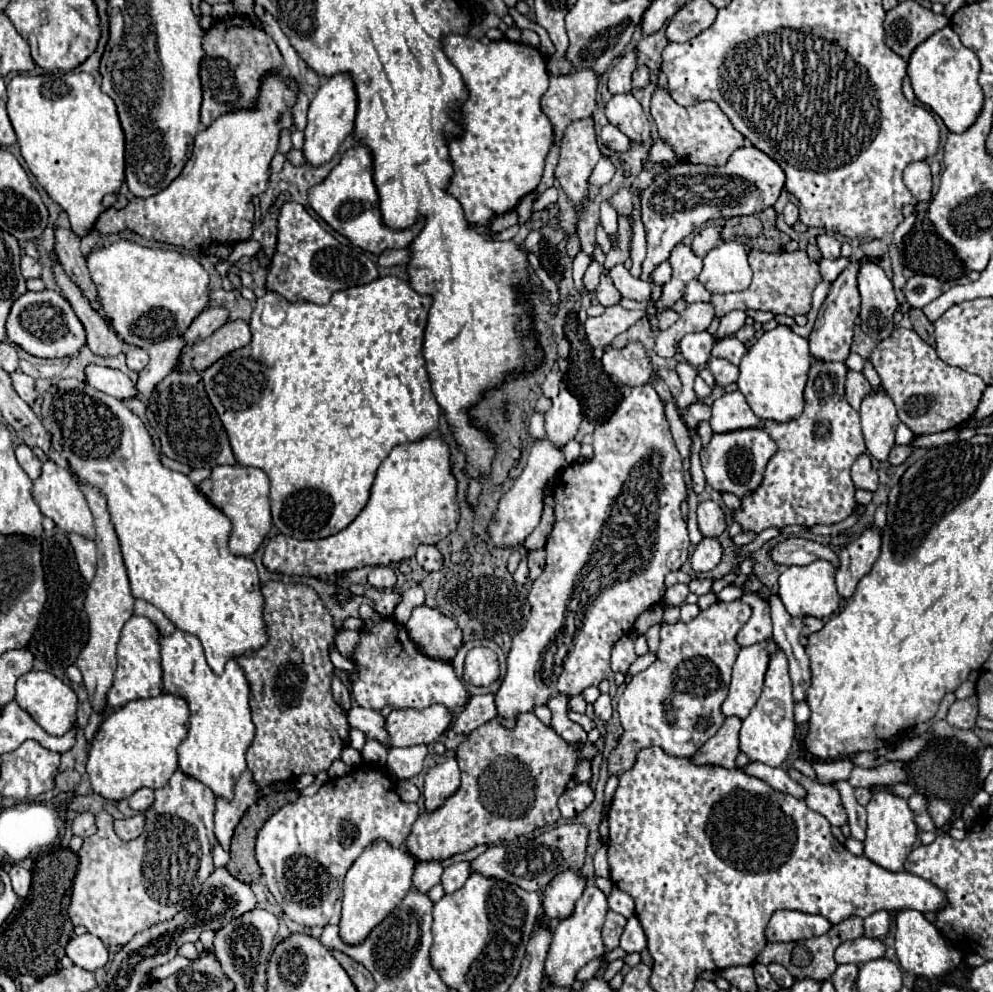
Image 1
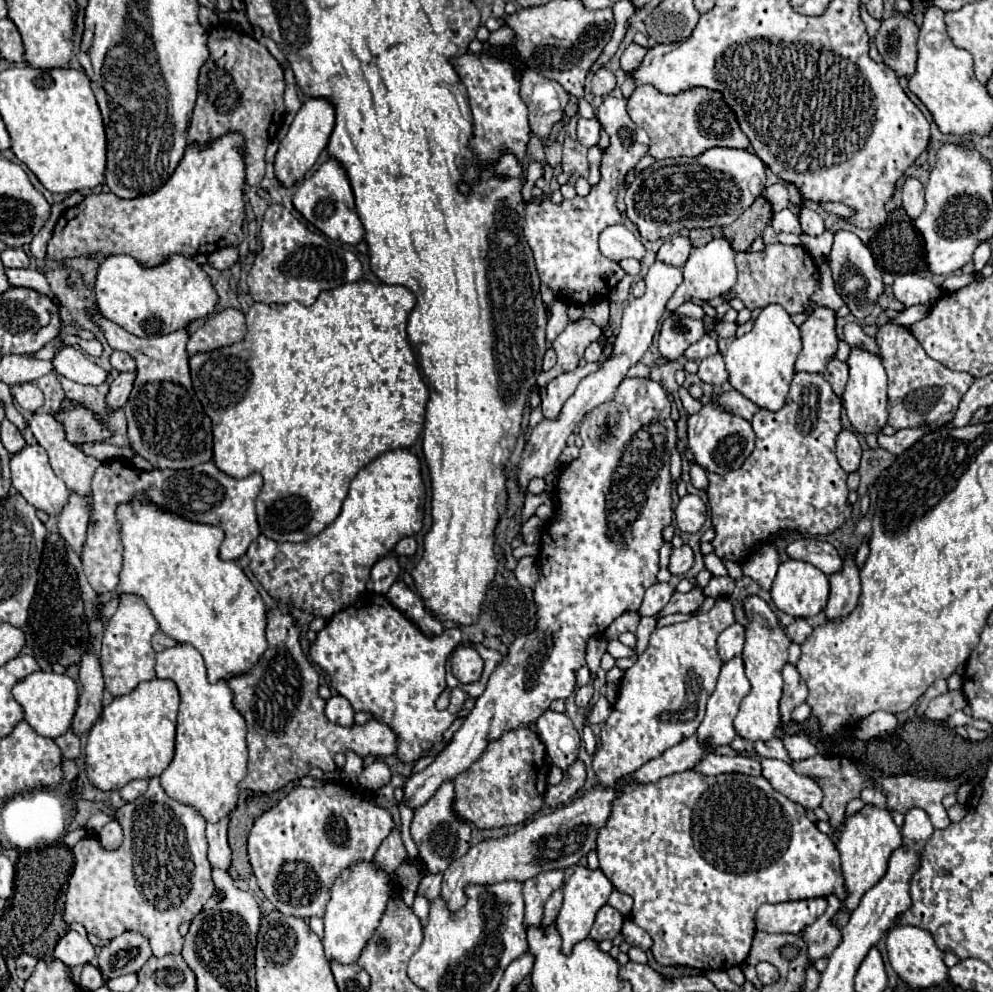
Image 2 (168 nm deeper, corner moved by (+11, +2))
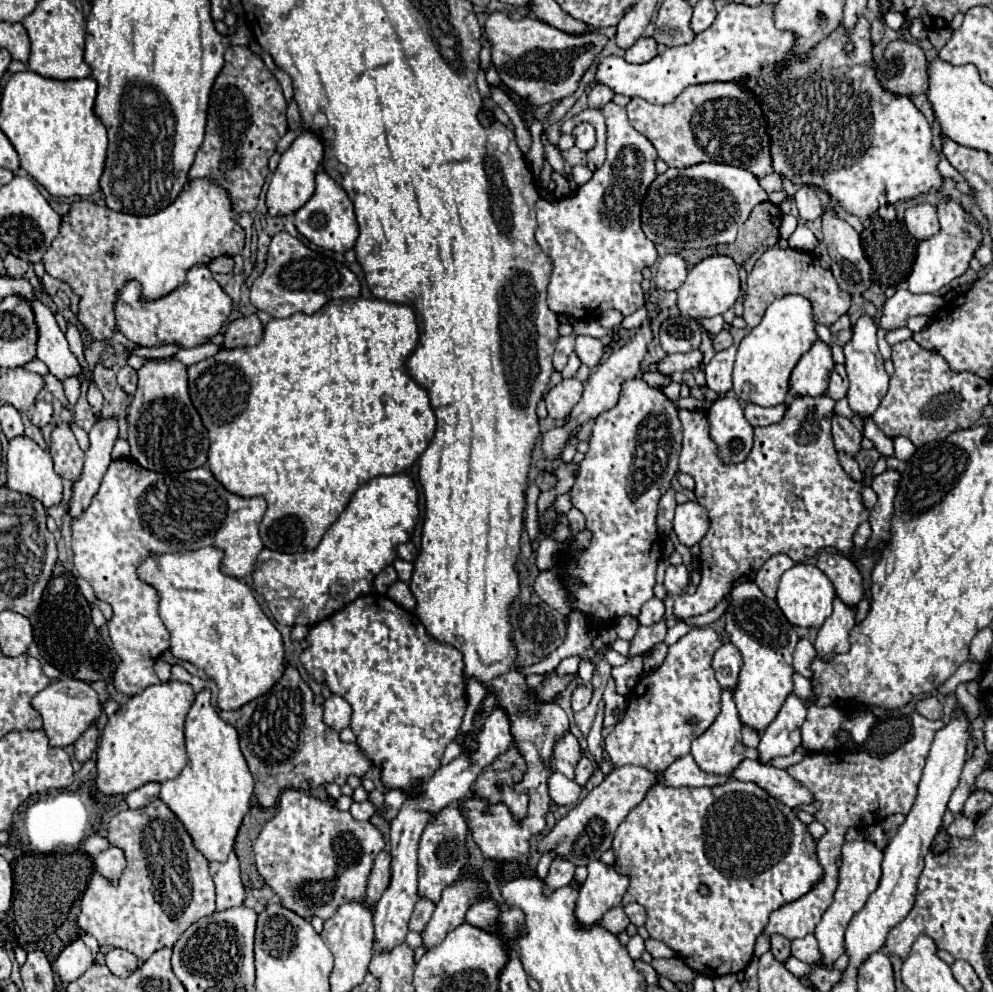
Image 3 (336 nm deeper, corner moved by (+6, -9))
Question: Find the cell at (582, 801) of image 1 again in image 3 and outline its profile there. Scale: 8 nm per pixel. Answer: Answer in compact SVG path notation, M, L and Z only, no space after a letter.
M583 756L581 762L579 762L577 768L575 768L575 778L573 778L573 782L583 788L583 786L587 784L587 780L591 778L591 772L593 772L593 766L591 766L591 762Z

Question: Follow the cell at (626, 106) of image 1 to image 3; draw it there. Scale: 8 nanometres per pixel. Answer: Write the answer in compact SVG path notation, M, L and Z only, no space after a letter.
M609 102L601 112L607 120L605 164L575 194L555 202L537 200L535 204L539 224L535 238L553 262L547 304L555 314L569 318L597 318L609 308L625 316L633 314L645 302L639 286L641 270L657 260L655 244L643 234L639 218L643 194L657 176L657 150L629 124L625 108Z

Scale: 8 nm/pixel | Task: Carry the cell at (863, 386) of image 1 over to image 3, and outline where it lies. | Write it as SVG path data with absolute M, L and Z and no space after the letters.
M837 364L831 372L831 380L829 380L829 388L827 388L827 396L831 396L833 400L841 400L847 396L849 390L849 378L845 372L843 364Z

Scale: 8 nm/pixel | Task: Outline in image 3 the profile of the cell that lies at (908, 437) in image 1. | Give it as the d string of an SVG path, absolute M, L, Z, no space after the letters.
M899 436L899 438L895 438L893 442L895 442L895 456L897 456L899 460L909 460L909 458L913 456L915 446L911 444L911 440L909 440L909 438Z

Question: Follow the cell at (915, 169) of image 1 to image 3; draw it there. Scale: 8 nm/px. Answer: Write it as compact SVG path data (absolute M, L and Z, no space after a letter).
M919 202L915 206L909 206L905 210L905 226L917 240L933 236L939 230L935 206L931 206L929 202Z

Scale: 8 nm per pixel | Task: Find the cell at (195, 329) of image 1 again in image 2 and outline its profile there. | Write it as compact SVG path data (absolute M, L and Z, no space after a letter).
M94 317L104 331L112 349L126 351L136 361L134 389L122 407L128 421L128 439L136 455L144 457L158 469L190 469L212 459L212 427L210 417L204 413L194 395L188 371L188 333L178 329L168 335L140 339L116 323Z

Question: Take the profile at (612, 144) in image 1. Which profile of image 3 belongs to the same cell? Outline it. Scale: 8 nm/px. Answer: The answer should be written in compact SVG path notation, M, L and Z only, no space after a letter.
M587 122L579 124L575 130L573 130L573 136L575 136L575 146L583 152L589 152L593 146L595 146L595 128Z

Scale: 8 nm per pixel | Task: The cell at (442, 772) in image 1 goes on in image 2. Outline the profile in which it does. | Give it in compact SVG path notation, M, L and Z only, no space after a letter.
M444 781L444 785L436 791L436 795L414 811L414 819L410 825L412 839L418 847L418 857L428 873L444 873L444 869L460 859L470 849L470 825L462 821L458 815L454 815L454 785L452 781Z

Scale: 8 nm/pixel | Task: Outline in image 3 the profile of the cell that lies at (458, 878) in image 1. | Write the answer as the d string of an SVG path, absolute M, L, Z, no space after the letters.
M425 896L419 898L419 902L415 904L415 910L413 910L413 916L409 920L409 930L421 932L425 928L425 924L431 920L433 910L435 910L435 904L431 900L425 900Z

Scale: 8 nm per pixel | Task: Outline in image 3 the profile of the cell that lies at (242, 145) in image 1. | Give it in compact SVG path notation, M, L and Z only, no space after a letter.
M193 180L193 184L187 184L183 188L183 192L177 196L173 204L151 216L115 212L107 206L97 206L91 200L73 202L71 212L63 216L59 236L53 240L53 244L43 256L43 264L49 276L65 280L73 288L73 292L81 296L77 320L89 330L93 338L107 340L115 330L113 304L119 288L127 280L139 280L143 286L143 298L155 300L181 286L191 266L209 264L219 256L241 254L243 244L245 230L235 222L233 208L229 208L229 196L225 196L225 192L221 192L221 188L213 184L213 180Z

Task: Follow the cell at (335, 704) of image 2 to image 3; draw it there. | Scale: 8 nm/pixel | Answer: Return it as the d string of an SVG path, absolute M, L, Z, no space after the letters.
M333 694L331 698L327 698L325 704L323 704L323 710L325 710L325 714L323 714L325 724L329 728L333 728L335 732L341 732L343 728L349 726L349 722L351 722L351 706L341 696Z

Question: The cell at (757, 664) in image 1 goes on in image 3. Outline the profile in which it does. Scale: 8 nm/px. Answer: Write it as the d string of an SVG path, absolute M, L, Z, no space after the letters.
M727 688L723 690L723 696L721 696L721 712L719 716L715 718L715 722L709 726L709 730L705 734L701 734L699 738L693 740L691 744L691 754L695 758L695 762L699 764L701 770L705 772L715 772L715 774L729 774L733 772L733 768L737 768L737 764L741 764L741 760L745 758L753 758L757 760L759 758L759 752L757 750L751 750L747 746L743 746L741 742L741 720L737 716L737 708L733 704L733 692L737 688Z

